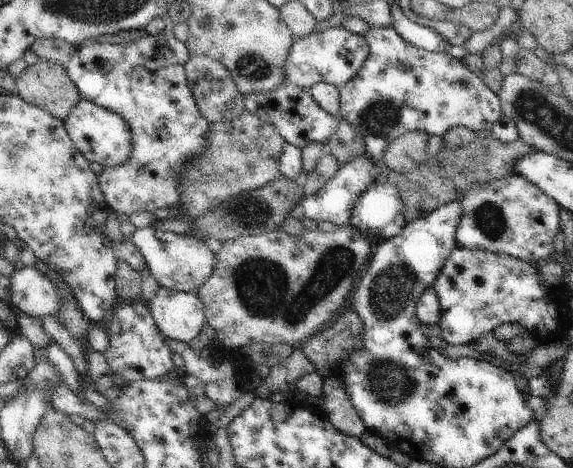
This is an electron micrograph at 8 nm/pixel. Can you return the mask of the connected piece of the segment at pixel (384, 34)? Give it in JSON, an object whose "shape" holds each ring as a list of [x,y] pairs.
{"shape":[[[393,27],[370,28],[364,38],[370,51],[361,70],[339,89],[341,108],[338,116],[357,128],[357,132],[365,138],[367,156],[371,156],[375,162],[382,162],[385,148],[407,132],[423,130],[429,136],[443,136],[457,126],[467,126],[473,132],[481,132],[489,130],[503,116],[498,94],[489,90],[479,73],[465,68],[461,59],[409,44]]]}

